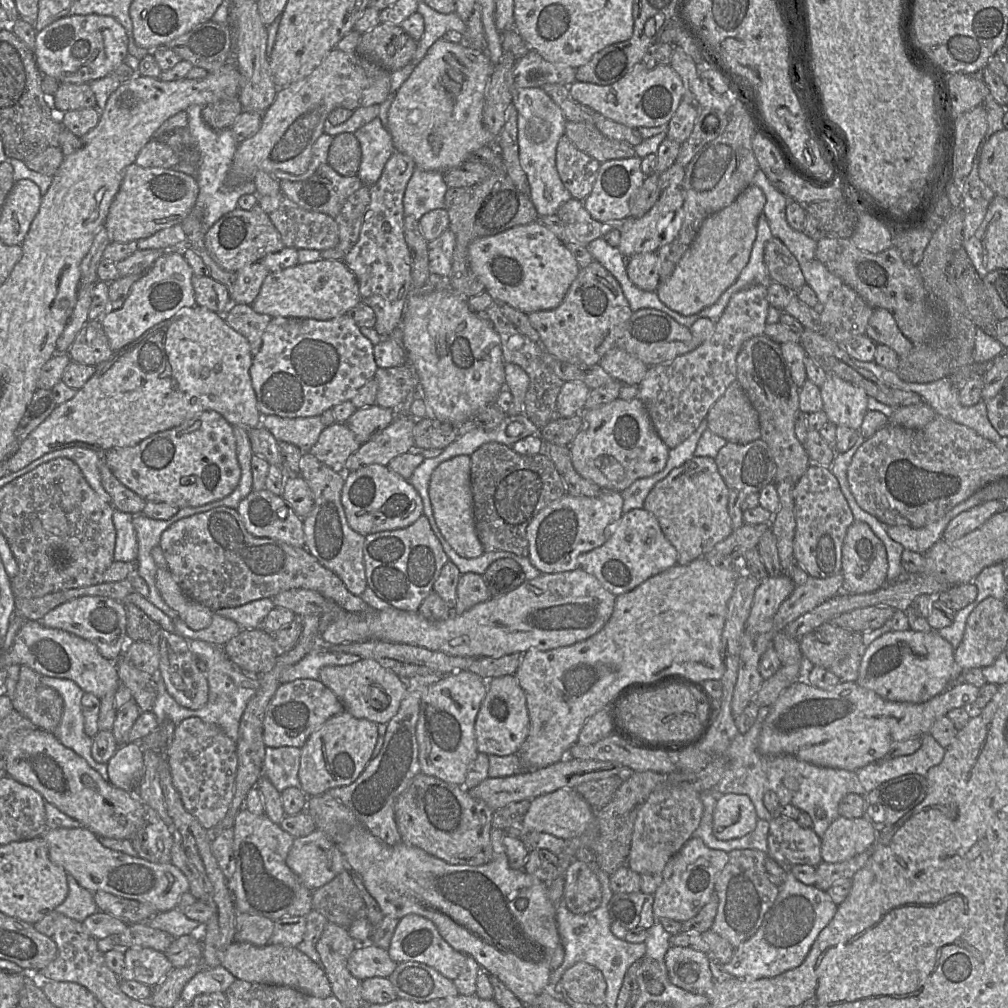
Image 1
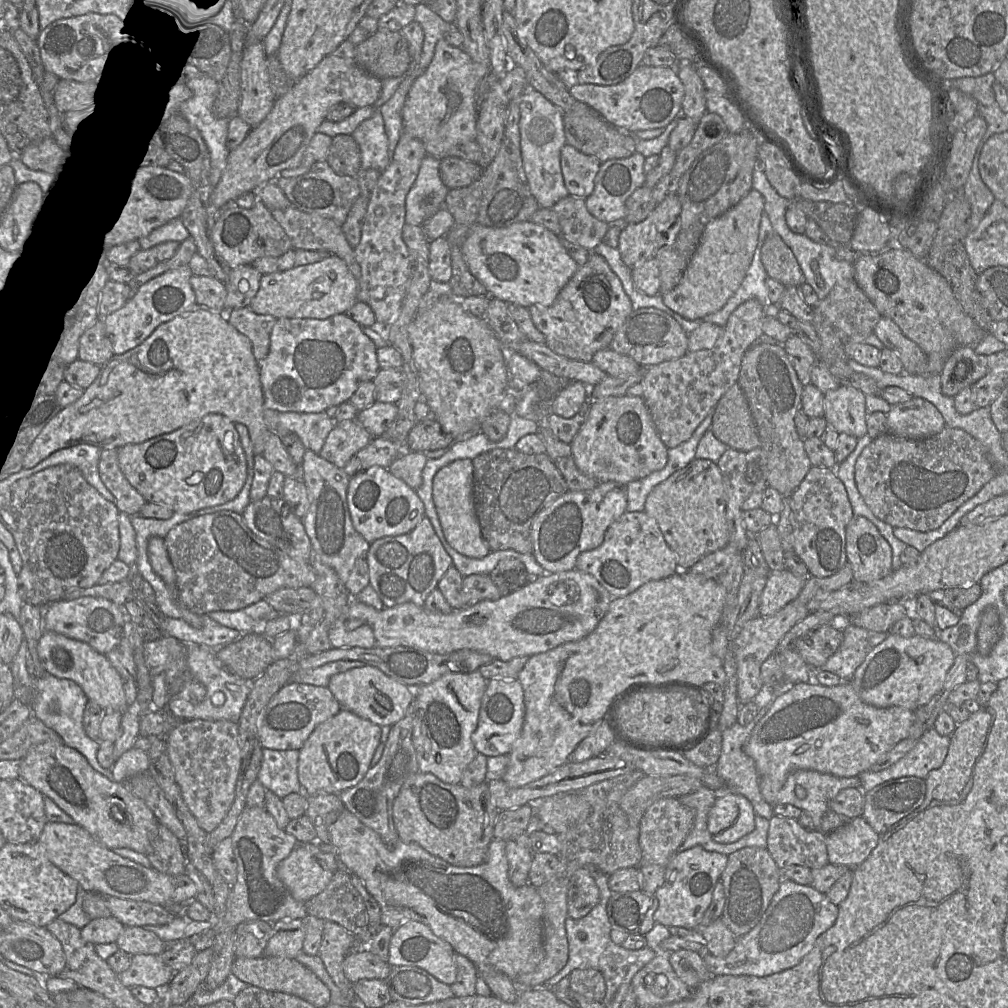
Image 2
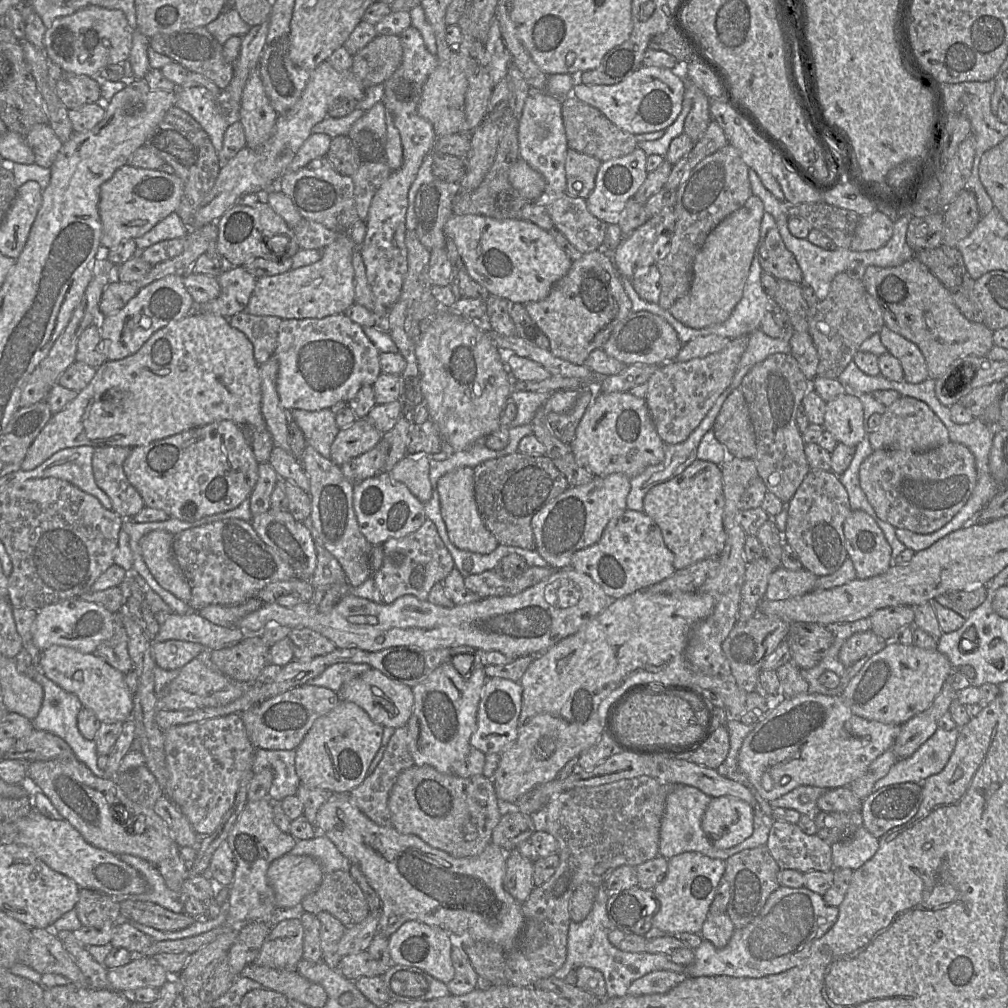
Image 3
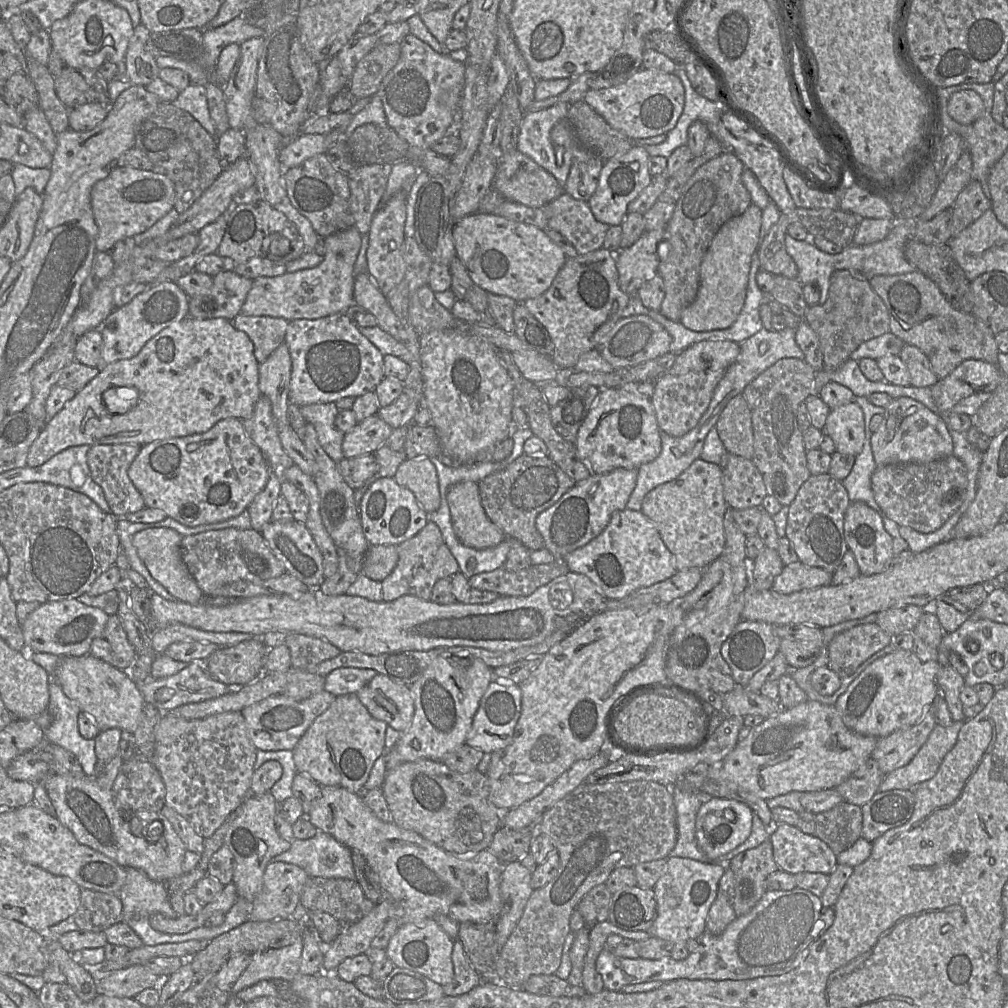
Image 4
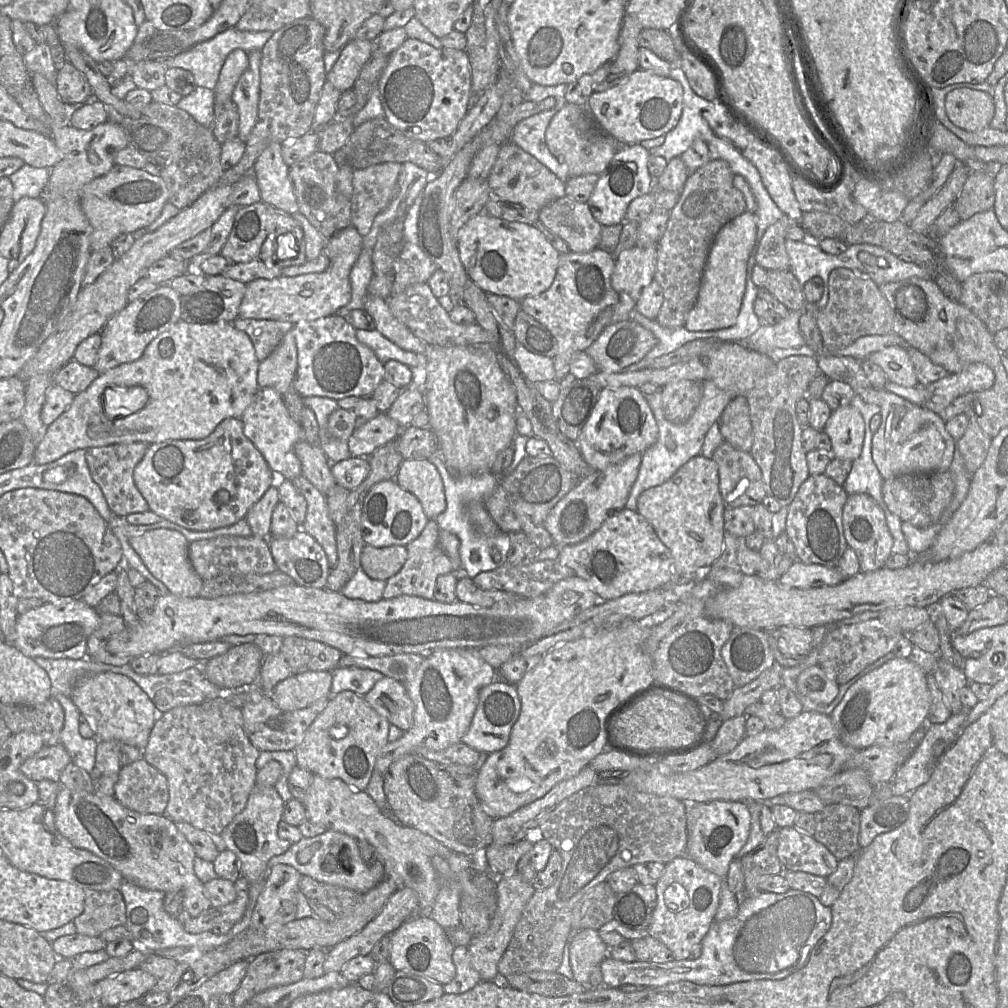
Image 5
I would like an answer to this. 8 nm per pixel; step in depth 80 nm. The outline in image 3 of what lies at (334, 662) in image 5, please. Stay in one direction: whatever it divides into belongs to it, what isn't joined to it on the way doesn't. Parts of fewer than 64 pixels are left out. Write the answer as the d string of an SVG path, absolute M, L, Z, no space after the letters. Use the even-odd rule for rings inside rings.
M309 628L291 629L288 637L292 642L294 659L299 661L308 661L336 649L328 638Z

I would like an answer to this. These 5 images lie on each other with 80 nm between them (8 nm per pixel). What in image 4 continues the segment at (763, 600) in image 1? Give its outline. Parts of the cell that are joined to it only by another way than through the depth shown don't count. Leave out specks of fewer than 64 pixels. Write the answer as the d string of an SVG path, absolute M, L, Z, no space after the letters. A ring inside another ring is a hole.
M797 563L785 566L772 585L772 590L779 594L791 594L805 589L814 589L831 585L833 573L818 567L809 567Z

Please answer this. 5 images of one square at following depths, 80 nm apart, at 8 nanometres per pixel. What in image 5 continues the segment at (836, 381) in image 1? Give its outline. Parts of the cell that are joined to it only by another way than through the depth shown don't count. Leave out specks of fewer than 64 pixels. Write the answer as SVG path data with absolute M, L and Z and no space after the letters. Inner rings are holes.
M853 406L832 411L824 432L831 440L834 457L854 461L861 455L865 441L865 422Z

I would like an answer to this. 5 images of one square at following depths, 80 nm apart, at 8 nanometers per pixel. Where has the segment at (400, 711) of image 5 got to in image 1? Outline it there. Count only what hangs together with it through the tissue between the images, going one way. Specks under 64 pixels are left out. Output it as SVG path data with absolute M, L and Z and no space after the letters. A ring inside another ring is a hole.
M360 659L345 666L325 666L320 670L319 680L337 696L344 711L375 724L387 724L396 715L407 688L405 681L372 659Z

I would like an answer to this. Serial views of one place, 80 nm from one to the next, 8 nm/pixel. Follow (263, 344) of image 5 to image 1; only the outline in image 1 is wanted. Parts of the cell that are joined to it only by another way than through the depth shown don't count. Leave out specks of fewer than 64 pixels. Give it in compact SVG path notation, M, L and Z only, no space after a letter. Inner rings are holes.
M231 304L223 315L227 324L248 340L252 356L257 355L262 346L263 333L272 317L256 312L248 304Z

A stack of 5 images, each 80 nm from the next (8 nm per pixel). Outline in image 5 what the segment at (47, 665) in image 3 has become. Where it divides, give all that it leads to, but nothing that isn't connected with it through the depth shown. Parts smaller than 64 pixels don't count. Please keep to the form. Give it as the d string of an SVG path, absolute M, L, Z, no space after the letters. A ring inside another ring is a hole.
M114 672L85 676L74 688L71 700L82 715L92 720L99 741L114 740L141 750L147 746L158 712L147 694L129 677Z

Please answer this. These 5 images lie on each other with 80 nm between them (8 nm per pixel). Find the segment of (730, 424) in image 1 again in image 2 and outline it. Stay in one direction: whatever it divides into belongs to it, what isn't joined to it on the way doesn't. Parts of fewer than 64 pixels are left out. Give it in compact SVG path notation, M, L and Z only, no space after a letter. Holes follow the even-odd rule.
M737 382L714 407L710 431L728 448L748 452L760 447L748 402Z

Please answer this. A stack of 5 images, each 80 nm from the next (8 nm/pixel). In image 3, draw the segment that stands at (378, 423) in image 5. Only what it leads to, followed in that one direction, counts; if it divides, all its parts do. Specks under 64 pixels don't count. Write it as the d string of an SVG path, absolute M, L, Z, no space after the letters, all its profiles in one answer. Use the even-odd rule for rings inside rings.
M356 419L337 433L330 448L330 460L341 466L374 448L382 435L367 419Z

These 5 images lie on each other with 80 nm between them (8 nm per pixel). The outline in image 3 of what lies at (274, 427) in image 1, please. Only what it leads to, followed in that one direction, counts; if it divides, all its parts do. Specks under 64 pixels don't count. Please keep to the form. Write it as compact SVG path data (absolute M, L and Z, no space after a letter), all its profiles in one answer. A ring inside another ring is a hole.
M329 408L320 411L292 410L289 421L294 421L303 432L307 445L323 457L330 459L331 445L339 432L334 414Z

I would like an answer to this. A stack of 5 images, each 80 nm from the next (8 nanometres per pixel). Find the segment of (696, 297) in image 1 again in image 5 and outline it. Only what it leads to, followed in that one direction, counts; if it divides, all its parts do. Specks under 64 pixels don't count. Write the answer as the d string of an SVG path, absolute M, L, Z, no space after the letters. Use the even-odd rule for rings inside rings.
M745 211L725 224L718 232L703 271L695 306L689 312L684 327L693 332L716 331L732 327L738 318L747 281L751 281L754 265L753 247L757 236L757 217Z

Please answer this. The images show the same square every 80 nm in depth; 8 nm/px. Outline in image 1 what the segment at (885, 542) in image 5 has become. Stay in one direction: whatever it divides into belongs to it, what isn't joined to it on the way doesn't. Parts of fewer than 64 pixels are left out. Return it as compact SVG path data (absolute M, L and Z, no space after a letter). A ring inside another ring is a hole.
M854 521L847 529L842 546L842 593L864 594L874 592L887 583L888 561L883 542L864 522Z

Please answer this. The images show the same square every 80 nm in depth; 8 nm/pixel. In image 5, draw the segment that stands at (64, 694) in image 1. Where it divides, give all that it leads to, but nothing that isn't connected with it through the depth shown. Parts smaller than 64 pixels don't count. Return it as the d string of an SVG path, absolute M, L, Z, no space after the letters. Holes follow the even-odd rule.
M56 693L53 696L64 710L64 725L59 735L59 744L69 753L72 762L88 773L95 768L98 738L84 738L79 732L79 720L82 715L71 698Z

